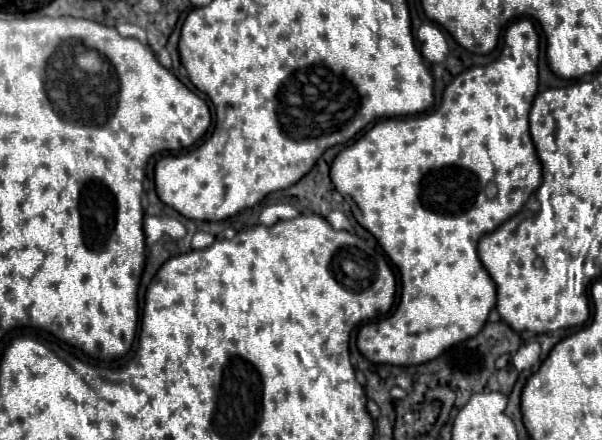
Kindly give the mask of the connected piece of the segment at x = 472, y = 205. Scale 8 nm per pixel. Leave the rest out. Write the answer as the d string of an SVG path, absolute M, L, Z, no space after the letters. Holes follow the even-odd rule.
M521 18L517 22L513 22L507 30L505 30L505 44L503 50L499 54L499 58L487 66L475 66L469 68L461 74L457 74L451 84L445 88L443 92L443 100L441 106L425 116L411 116L411 118L387 118L387 120L379 120L377 124L373 124L363 136L359 136L353 144L345 146L343 150L337 152L337 156L331 162L331 182L335 186L335 190L351 202L351 212L355 216L355 220L369 230L377 242L381 244L381 248L385 250L385 254L391 258L391 262L397 266L399 274L401 274L401 300L399 306L393 314L383 317L377 322L369 322L363 324L359 328L357 334L357 348L359 352L377 364L397 364L397 366L411 366L411 364L423 364L429 362L431 358L437 358L443 350L451 348L457 342L463 342L463 338L471 338L475 336L487 322L489 312L495 306L495 284L491 282L491 276L487 274L487 270L483 268L479 256L477 256L477 242L483 234L495 230L499 224L503 224L505 220L509 220L511 216L515 216L523 204L529 200L529 196L539 188L541 182L541 166L539 166L539 158L535 154L535 146L531 142L529 136L529 108L531 102L537 94L537 58L539 58L539 38L535 32L535 26L531 20ZM493 182L497 186L497 196L495 200L489 200L485 194L487 184Z

